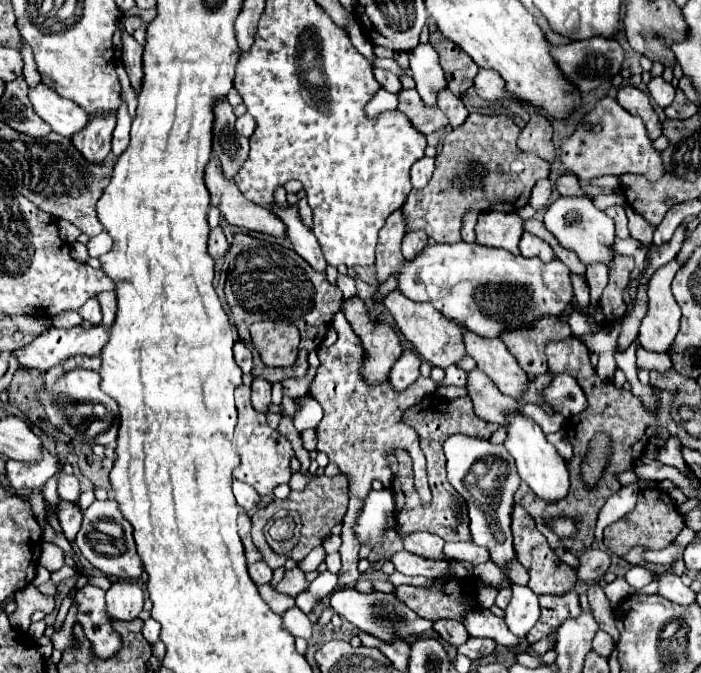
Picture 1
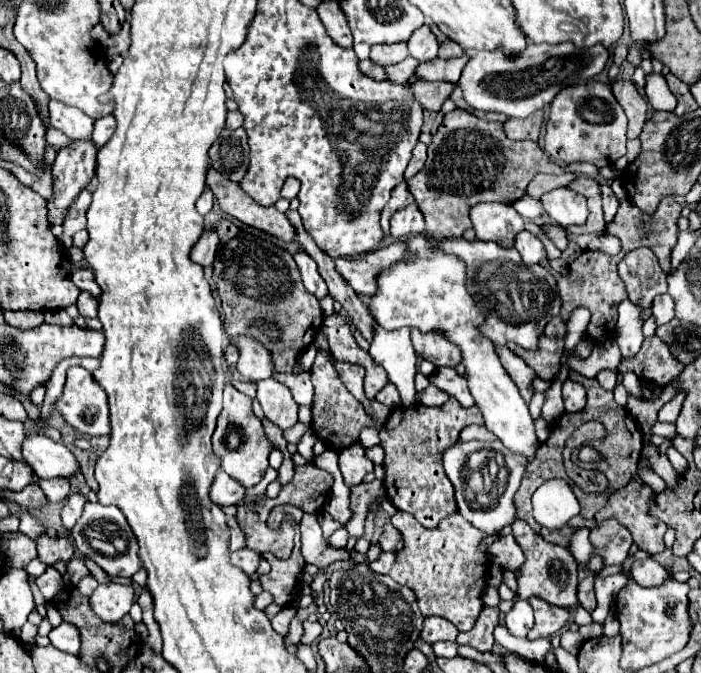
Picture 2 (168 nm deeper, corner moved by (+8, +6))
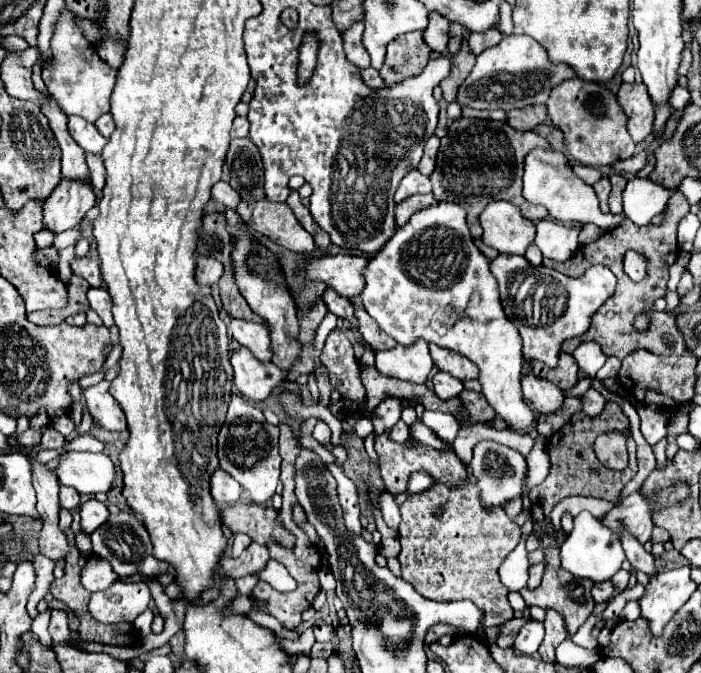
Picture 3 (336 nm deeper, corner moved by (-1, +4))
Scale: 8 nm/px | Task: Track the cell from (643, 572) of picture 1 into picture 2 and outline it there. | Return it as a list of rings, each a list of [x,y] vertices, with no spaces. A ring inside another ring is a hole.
[[[615,574],[601,579],[595,577],[595,593],[597,593],[597,609],[591,613],[595,623],[603,623],[613,607],[613,593],[621,591],[627,585],[629,577],[624,574]]]

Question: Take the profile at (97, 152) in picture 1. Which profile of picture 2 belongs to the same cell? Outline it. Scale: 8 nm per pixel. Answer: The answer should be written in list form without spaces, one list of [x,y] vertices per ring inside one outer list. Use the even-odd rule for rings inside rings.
[[[71,141],[67,147],[59,149],[55,165],[53,165],[53,189],[55,189],[55,195],[47,203],[47,209],[49,209],[47,215],[49,215],[51,225],[61,225],[63,223],[63,219],[67,215],[67,209],[73,203],[73,199],[91,183],[91,179],[95,175],[95,167],[97,167],[95,159],[97,159],[97,147],[95,147],[93,141]]]

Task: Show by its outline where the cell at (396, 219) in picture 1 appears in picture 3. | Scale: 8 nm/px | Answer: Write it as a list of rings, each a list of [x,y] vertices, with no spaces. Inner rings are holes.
[[[412,169],[406,173],[406,177],[400,181],[400,187],[396,191],[396,203],[400,203],[402,199],[406,199],[408,195],[414,195],[414,193],[430,193],[432,191],[432,185],[430,185],[430,179],[424,177],[418,169]]]

